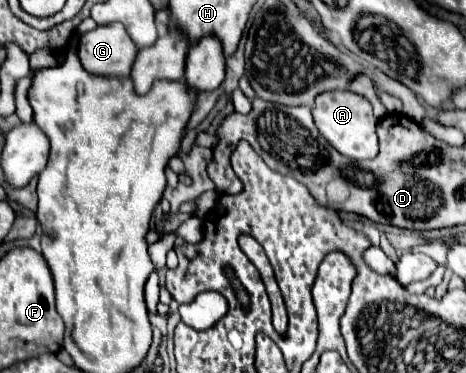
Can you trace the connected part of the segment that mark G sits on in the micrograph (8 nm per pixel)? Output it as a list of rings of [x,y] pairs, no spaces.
[[[122,24],[98,26],[82,34],[78,46],[78,58],[86,72],[122,78],[130,74],[136,58],[136,48]]]

